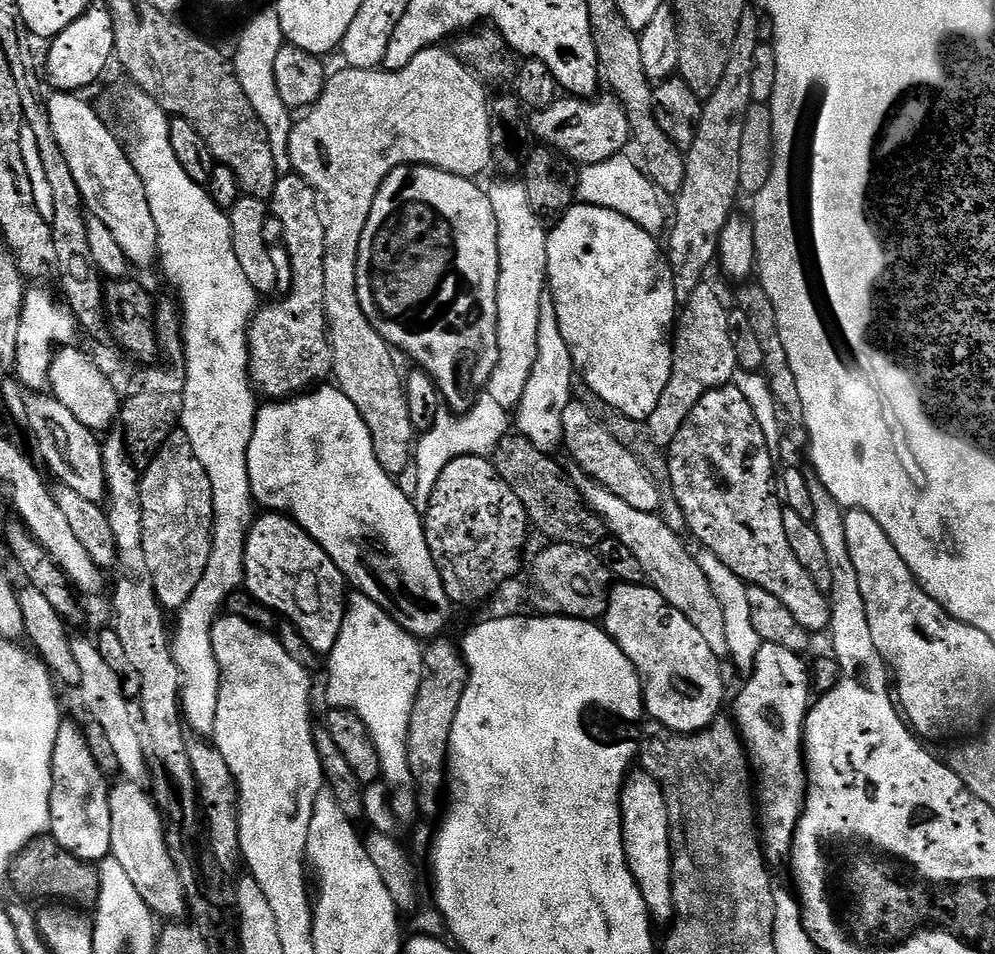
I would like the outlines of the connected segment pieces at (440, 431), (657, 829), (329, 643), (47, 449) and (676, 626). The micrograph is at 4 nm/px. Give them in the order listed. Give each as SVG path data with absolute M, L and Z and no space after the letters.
M487 394L477 396L471 407L463 414L457 414L452 410L437 411L432 418L432 425L419 433L414 444L414 472L416 468L414 503L416 509L423 514L430 506L430 494L438 482L438 474L442 474L442 470L446 470L446 466L450 466L454 458L491 457L496 451L498 442L502 442L502 438L509 435L509 432L509 409L498 406L498 402L494 402L494 398L490 398Z
M636 770L625 779L624 789L620 791L620 813L626 862L634 874L634 882L638 882L638 890L642 890L642 902L646 902L648 915L657 925L667 926L674 914L668 807L662 786L658 786L649 772Z
M273 511L260 515L253 519L252 529L246 538L243 587L257 602L271 608L287 623L295 624L302 638L306 638L316 652L329 654L334 650L342 630L346 603L345 578L326 550L322 550L322 546L318 546L318 542L314 542L314 538L310 538L310 534L306 534L306 530L302 530L302 526L298 526L291 516Z
M38 390L24 396L24 422L27 422L38 450L56 476L57 483L64 484L86 500L103 503L107 497L103 445L99 437L83 426L56 396Z
M617 583L608 594L602 627L636 667L644 686L644 711L655 723L675 732L700 732L721 715L720 707L724 704L721 657L710 650L702 634L656 588L647 583Z

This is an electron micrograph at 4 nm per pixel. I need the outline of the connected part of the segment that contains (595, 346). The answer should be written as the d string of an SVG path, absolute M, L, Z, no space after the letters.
M577 202L551 225L548 232L548 282L547 291L554 298L554 310L558 310L558 326L562 326L562 338L566 338L566 346L570 346L570 358L575 371L580 372L586 380L587 386L598 394L599 398L608 402L614 410L630 419L647 422L650 414L654 414L654 406L658 406L658 398L662 398L662 390L666 390L666 382L670 382L672 373L672 345L674 343L674 325L678 319L678 305L676 303L676 291L674 290L674 278L672 267L667 262L665 253L656 245L657 237L653 233L642 230L630 218L618 214L614 210L606 210L602 206Z

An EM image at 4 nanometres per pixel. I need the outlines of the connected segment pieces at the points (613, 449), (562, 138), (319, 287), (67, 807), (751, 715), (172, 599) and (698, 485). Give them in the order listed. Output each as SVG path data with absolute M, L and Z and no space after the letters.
M573 402L562 410L563 447L568 448L572 460L581 469L583 475L597 480L603 488L610 490L610 494L618 494L622 502L634 506L634 510L646 510L659 513L661 511L662 495L661 485L650 476L642 462L630 450L626 450L610 431L594 418L586 406Z
M571 94L558 98L550 106L535 109L527 117L527 131L536 135L541 145L560 152L577 166L606 162L621 155L628 147L630 122L626 110L611 94L581 98Z
M295 174L281 175L274 186L270 212L284 231L282 246L288 252L292 267L292 288L286 296L273 299L259 309L248 326L248 379L261 397L272 402L283 402L325 383L332 376L332 346L328 338L328 319L324 309L326 290L324 257L324 216L318 203L318 194L302 177Z
M61 723L58 738L54 742L54 758L52 759L52 789L50 790L50 810L52 823L50 825L51 839L56 841L70 854L80 860L99 862L111 853L110 846L110 802L108 801L109 783L104 782L104 772L92 753L86 737L80 733L76 724Z
M761 643L756 661L747 673L748 681L736 696L736 716L734 723L740 730L740 739L750 761L750 771L754 777L754 800L758 805L758 831L760 843L764 845L764 859L776 866L789 859L792 843L796 837L796 827L804 813L804 797L808 792L808 773L804 754L804 719L808 717L810 699L810 668L805 657L799 652L785 650L783 646Z
M183 430L171 432L163 446L156 451L155 456L149 459L143 469L140 477L140 509L142 510L142 554L146 554L146 566L148 567L146 575L152 582L152 588L160 600L161 608L179 610L182 606L186 606L186 602L190 602L190 594L194 594L195 588L198 587L198 582L202 582L202 574L206 574L206 562L210 562L212 527L214 526L214 490L210 486L210 478L206 474L206 466L202 466L202 462L198 462L198 458L194 454L194 446Z
M732 383L722 388L711 388L700 399L698 406L690 410L682 430L678 430L678 438L674 438L666 453L669 462L667 483L672 486L671 495L685 515L687 531L696 535L702 542L700 544L713 551L746 585L770 590L770 594L774 594L774 598L778 598L778 602L782 602L786 610L794 614L794 618L804 629L819 634L831 622L834 608L826 593L816 585L814 578L806 574L802 562L794 558L794 550L790 550L782 500L778 495L777 485L772 485L774 459L767 448L762 428L742 391Z

